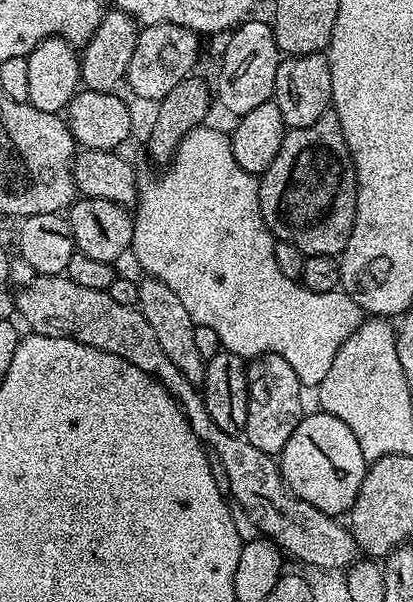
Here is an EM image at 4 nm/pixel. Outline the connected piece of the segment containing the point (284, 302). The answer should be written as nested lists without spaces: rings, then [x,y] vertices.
[[[202,126],[193,128],[179,142],[177,153],[169,161],[162,176],[149,176],[140,181],[137,190],[137,203],[135,205],[135,215],[133,216],[133,243],[131,245],[131,256],[137,259],[137,264],[142,268],[146,277],[153,277],[163,285],[167,286],[183,302],[184,309],[190,314],[196,325],[211,326],[215,334],[219,334],[219,342],[226,352],[234,352],[246,358],[262,356],[270,352],[279,354],[279,358],[284,358],[291,370],[299,378],[299,382],[306,389],[315,390],[327,378],[327,370],[331,370],[331,362],[335,362],[335,354],[339,354],[339,346],[359,330],[363,322],[363,313],[359,305],[345,293],[344,290],[328,292],[327,294],[315,294],[315,290],[307,290],[300,282],[287,278],[283,270],[279,270],[275,262],[275,246],[277,240],[274,237],[273,229],[267,226],[267,222],[261,213],[259,206],[259,190],[261,189],[258,177],[250,172],[245,172],[239,162],[235,162],[235,154],[231,150],[231,136],[228,131],[220,132],[217,128]]]

